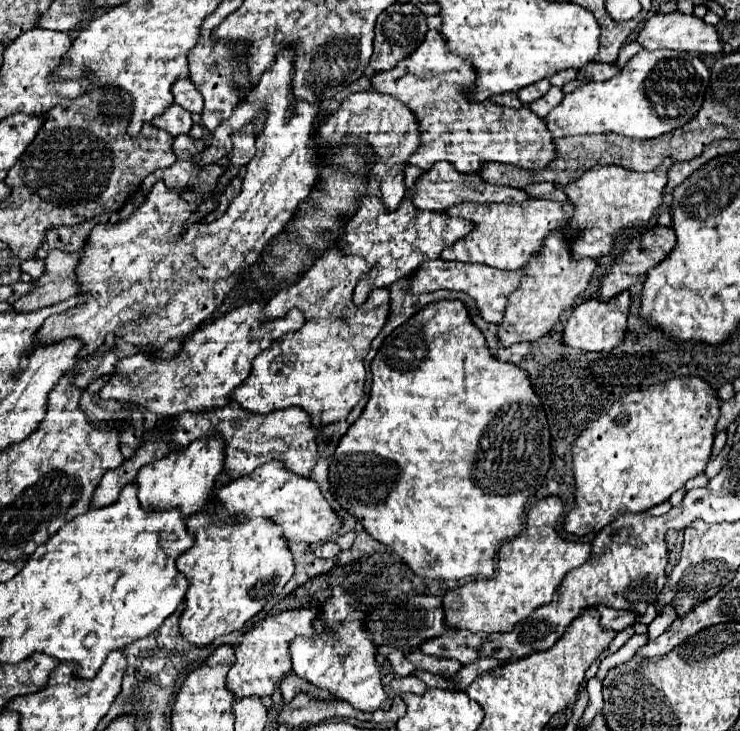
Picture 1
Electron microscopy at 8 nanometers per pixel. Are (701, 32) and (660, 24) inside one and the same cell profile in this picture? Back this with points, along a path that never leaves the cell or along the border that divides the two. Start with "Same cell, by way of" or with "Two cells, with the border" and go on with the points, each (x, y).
Same cell, by way of (691, 25)

